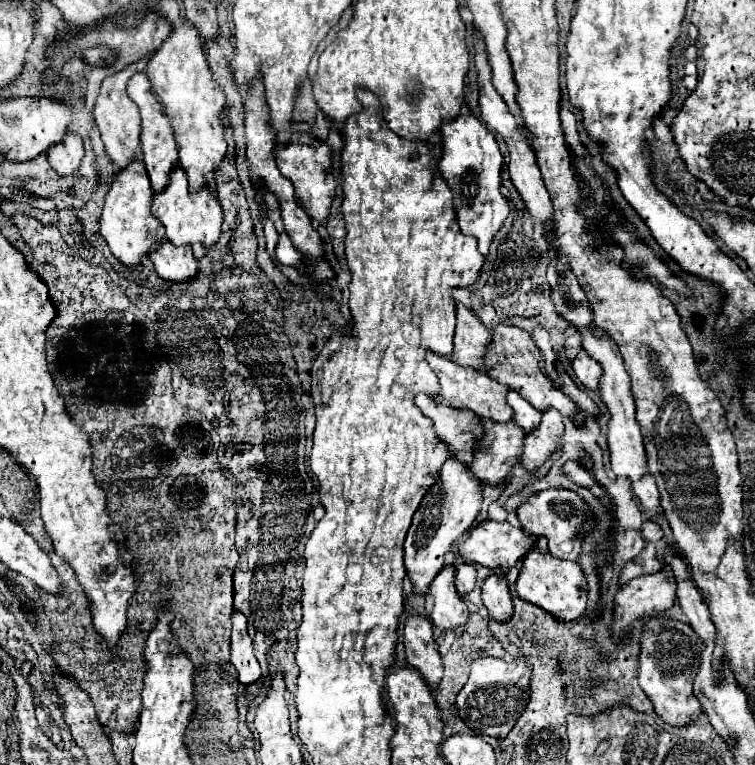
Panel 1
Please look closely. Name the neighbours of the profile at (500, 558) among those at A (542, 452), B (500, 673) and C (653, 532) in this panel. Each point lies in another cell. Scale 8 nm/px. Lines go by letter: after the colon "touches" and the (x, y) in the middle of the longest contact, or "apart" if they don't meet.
A: apart
B: apart
C: apart

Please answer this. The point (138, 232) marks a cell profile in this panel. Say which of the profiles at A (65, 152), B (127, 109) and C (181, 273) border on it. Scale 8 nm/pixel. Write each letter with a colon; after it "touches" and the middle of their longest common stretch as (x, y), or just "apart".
A: apart
B: touches (128, 164)
C: touches (155, 248)

